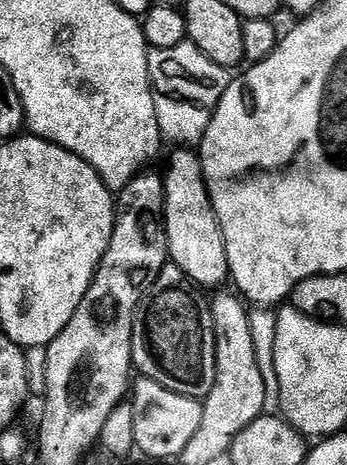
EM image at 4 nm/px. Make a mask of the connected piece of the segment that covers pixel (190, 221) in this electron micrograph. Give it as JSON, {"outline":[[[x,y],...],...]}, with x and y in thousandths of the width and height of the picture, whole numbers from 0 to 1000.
{"outline":[[[516,320],[481,346],[481,374],[464,381],[464,490],[490,559],[499,570],[504,561],[507,574],[533,594],[553,596],[573,613],[631,613],[643,602],[657,602],[654,542],[631,497],[631,473],[620,467],[620,447],[608,443],[608,422],[597,417],[597,396],[585,389],[585,355],[571,327]]]}

